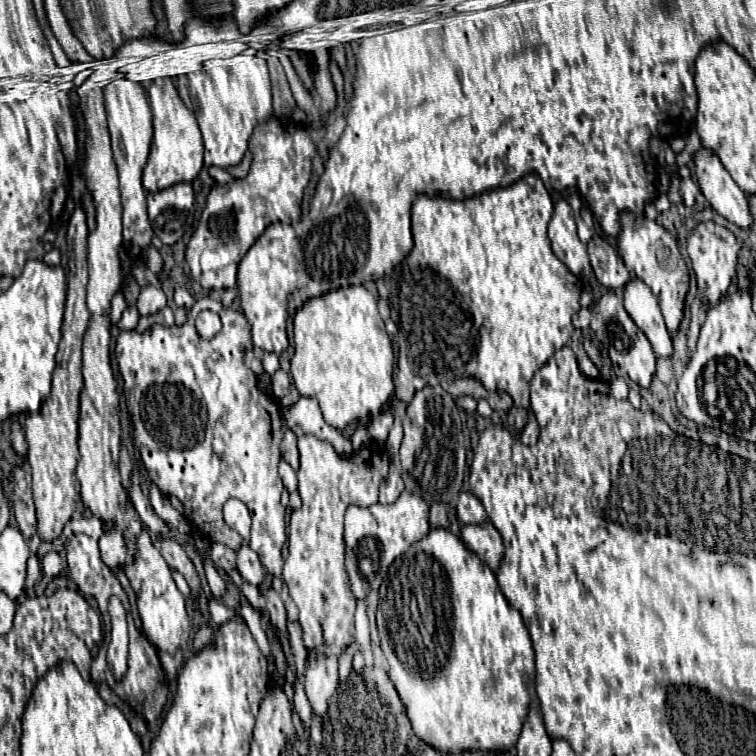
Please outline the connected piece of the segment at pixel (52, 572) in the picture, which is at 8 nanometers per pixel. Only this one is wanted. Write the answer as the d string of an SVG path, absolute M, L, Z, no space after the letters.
M48 552L48 554L44 554L44 556L40 558L40 562L42 562L42 572L44 572L44 576L48 576L48 578L58 576L60 570L62 570L62 558L58 556L58 552Z

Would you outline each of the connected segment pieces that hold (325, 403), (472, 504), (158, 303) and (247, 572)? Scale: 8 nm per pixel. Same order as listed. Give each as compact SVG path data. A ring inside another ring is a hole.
M346 286L330 290L322 296L308 298L294 314L294 356L290 360L292 380L302 396L314 396L320 402L324 420L344 430L356 418L378 412L394 394L392 384L392 342L384 330L384 322L376 308L376 298L364 286Z
M460 492L458 504L456 504L456 516L462 524L482 524L482 522L486 522L484 506L470 492Z
M148 284L148 286L142 288L136 306L140 310L140 316L148 316L148 314L154 314L154 312L158 312L160 308L166 306L166 296L164 296L162 288Z
M242 544L242 548L238 550L238 572L240 576L250 582L252 586L260 586L264 580L264 570L262 564L258 560L258 554L254 554L248 544Z

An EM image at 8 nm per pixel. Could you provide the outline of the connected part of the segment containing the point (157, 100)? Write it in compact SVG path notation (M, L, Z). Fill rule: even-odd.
M158 78L148 88L148 104L152 110L152 122L154 122L154 138L152 148L148 156L148 164L144 168L142 184L146 192L158 192L168 186L174 186L178 182L192 182L200 170L204 167L204 144L198 128L198 122L194 118L194 112L184 106L184 102L178 96L176 86L170 78Z

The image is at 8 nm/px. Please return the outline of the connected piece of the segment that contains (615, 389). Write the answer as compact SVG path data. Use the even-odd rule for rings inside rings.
M616 376L610 380L610 392L614 394L614 398L620 398L620 400L624 400L628 396L628 386L622 376Z

